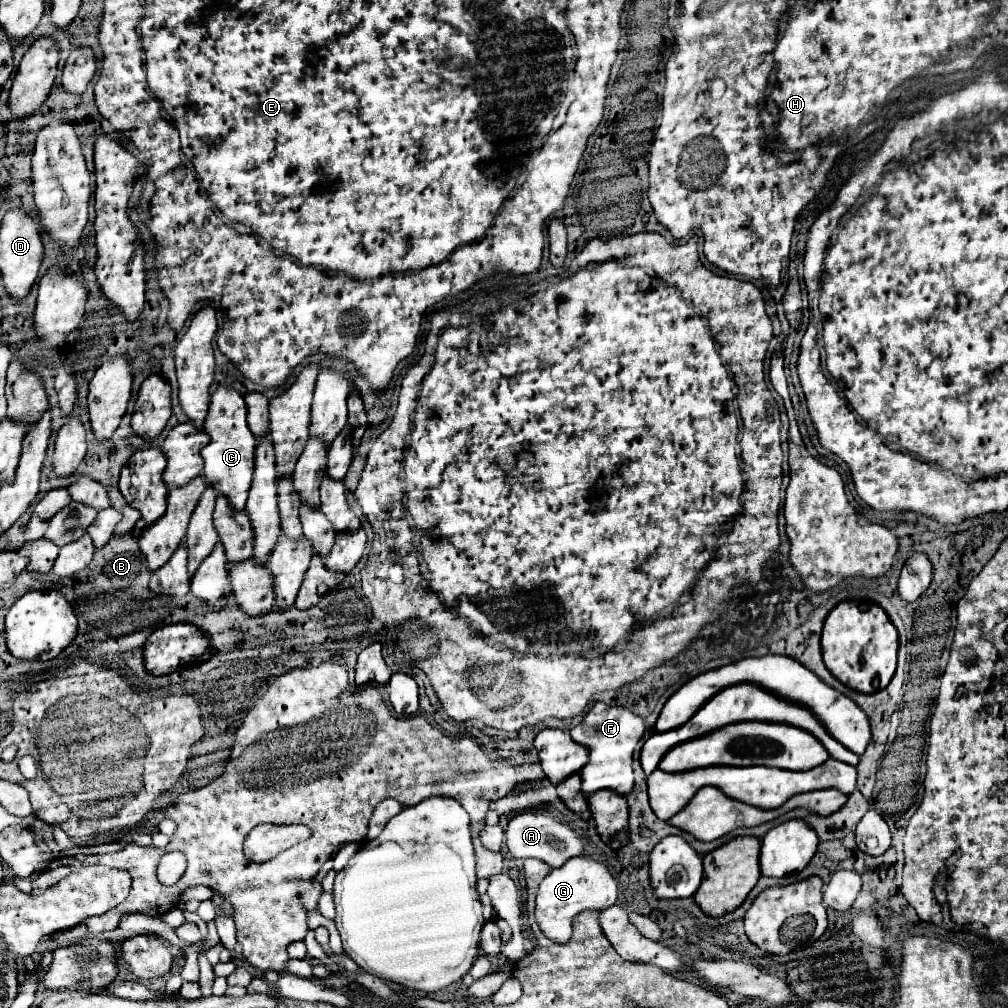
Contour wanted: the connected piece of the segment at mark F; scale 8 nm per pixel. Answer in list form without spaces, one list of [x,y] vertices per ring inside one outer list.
[[[595,703],[593,709],[583,717],[583,721],[571,729],[575,743],[589,747],[589,763],[579,771],[581,791],[591,795],[601,789],[611,789],[619,795],[627,795],[633,789],[633,751],[643,737],[643,719],[625,707],[609,707],[605,703]]]

